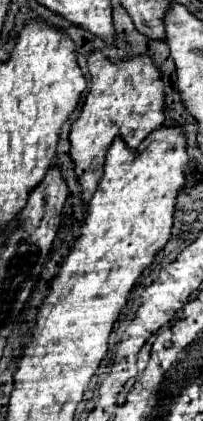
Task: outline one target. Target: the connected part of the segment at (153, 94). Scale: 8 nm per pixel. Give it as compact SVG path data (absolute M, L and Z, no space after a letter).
M100 50L90 54L88 70L92 84L82 108L80 118L70 130L70 156L74 162L74 172L82 186L82 200L88 202L102 178L104 156L116 136L122 136L128 148L138 148L140 142L164 122L164 86L160 72L148 56L138 56L132 60L110 62Z

